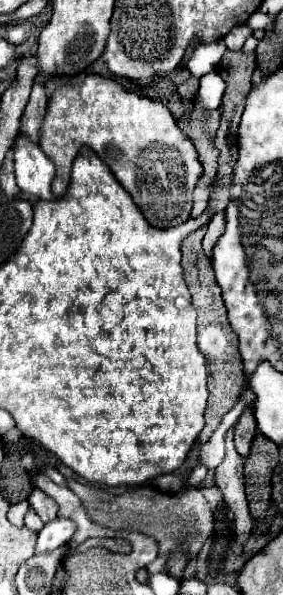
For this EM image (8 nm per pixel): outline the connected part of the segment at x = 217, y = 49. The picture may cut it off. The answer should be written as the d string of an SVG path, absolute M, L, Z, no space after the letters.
M216 41L212 45L198 45L196 51L192 53L192 57L188 59L188 69L192 73L192 77L200 79L202 75L214 71L222 59L226 51L226 45L222 41Z

